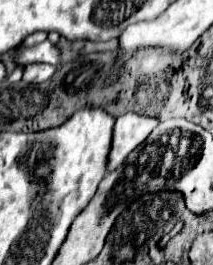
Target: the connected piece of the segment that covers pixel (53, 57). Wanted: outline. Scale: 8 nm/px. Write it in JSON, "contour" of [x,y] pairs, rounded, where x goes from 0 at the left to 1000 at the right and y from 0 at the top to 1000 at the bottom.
{"contour":[[[230,147],[183,170],[155,170],[146,185],[117,185],[117,177],[80,185],[89,245],[136,245],[136,238],[174,238],[174,230],[277,253],[286,245],[286,185],[258,162],[239,162]]]}

